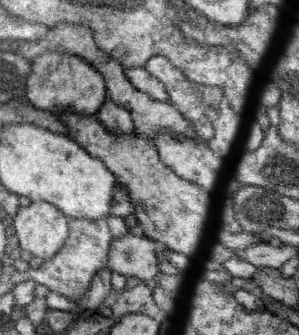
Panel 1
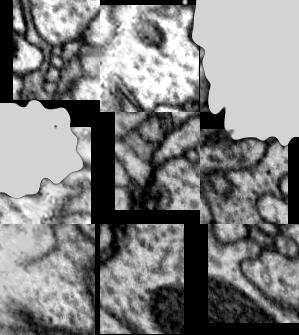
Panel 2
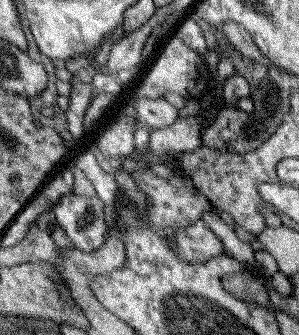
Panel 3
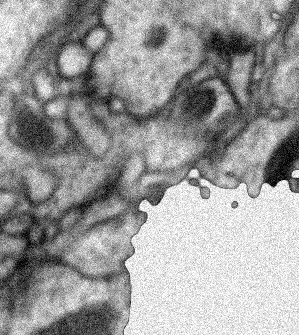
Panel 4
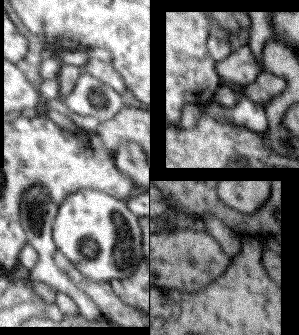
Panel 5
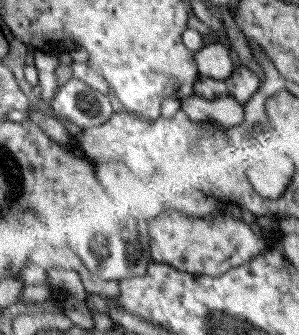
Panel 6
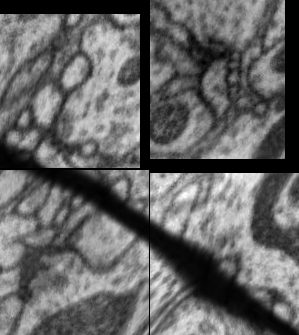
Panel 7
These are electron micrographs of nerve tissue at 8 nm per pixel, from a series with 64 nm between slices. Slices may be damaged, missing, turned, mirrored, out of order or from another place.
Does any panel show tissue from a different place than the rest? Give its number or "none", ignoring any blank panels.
1

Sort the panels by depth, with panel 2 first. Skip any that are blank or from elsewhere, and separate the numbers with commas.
2, 3, 7, 4, 6, 5

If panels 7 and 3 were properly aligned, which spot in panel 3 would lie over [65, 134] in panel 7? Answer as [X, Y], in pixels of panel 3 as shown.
[193, 82]

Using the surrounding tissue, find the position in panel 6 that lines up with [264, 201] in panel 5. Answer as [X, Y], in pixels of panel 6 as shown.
[291, 184]

